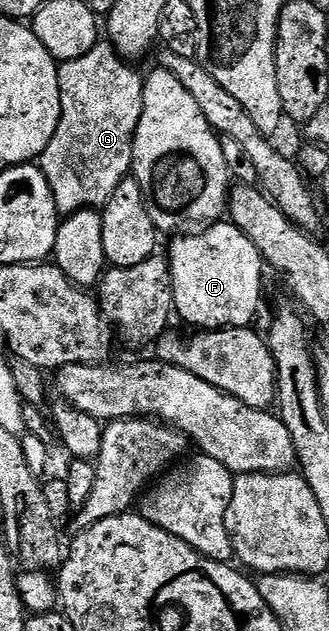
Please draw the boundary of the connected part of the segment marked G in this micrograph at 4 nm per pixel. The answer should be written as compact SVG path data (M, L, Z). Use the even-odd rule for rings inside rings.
M107 40L97 42L84 56L78 56L78 60L59 63L58 88L62 112L54 140L46 144L38 159L40 170L46 176L46 184L50 184L57 215L67 216L79 210L107 206L118 184L129 177L136 129L142 116L145 79L145 75L139 74L132 66L135 65L121 58L120 53Z

